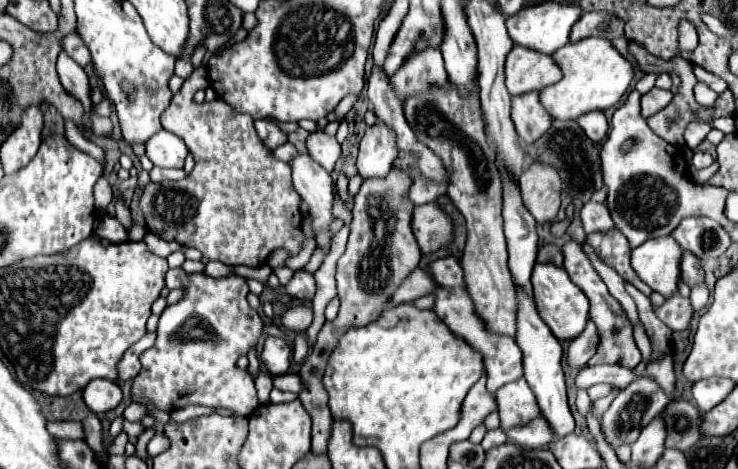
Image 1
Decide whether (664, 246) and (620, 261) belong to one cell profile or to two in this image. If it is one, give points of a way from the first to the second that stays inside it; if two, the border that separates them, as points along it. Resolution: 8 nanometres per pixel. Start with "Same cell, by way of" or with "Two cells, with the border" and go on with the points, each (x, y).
Two cells, with the border (631, 249), (632, 268), (636, 271), (636, 274), (646, 284), (648, 284), (648, 286), (650, 286), (650, 288), (653, 291)

